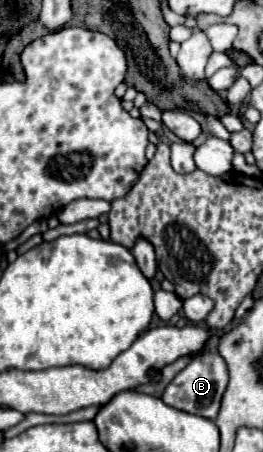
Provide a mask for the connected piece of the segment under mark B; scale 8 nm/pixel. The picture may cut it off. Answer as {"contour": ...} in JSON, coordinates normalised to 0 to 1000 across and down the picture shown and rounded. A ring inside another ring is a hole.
{"contour":[[[791,777],[745,794],[730,794],[631,856],[616,887],[646,900],[669,900],[684,909],[707,914],[738,914],[783,927],[821,927],[829,909],[837,909],[837,887],[844,874],[859,865],[859,847],[867,847],[867,816],[852,794],[829,785],[829,777]]]}

